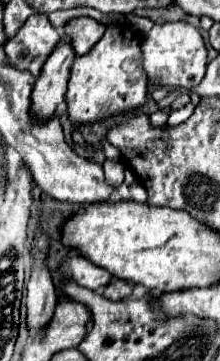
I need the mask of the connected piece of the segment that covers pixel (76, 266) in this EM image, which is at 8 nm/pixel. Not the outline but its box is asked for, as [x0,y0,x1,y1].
[61,257,113,291]

